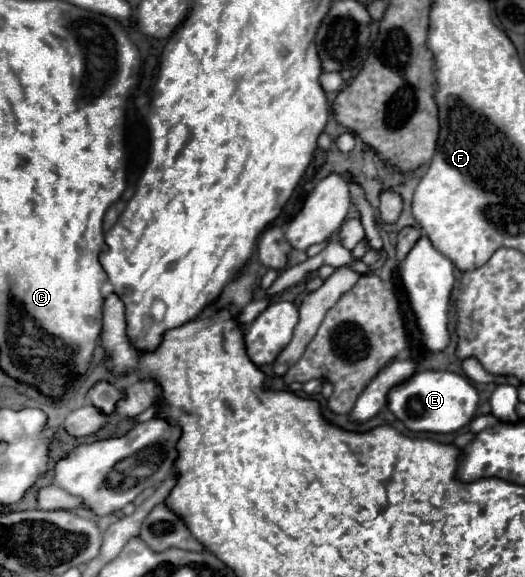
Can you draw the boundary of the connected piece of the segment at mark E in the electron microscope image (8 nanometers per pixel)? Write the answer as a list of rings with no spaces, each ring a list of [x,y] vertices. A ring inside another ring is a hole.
[[[422,370],[390,392],[388,408],[394,412],[398,420],[406,424],[408,430],[446,434],[460,430],[474,418],[478,408],[478,392],[468,382],[468,378],[460,374]]]

